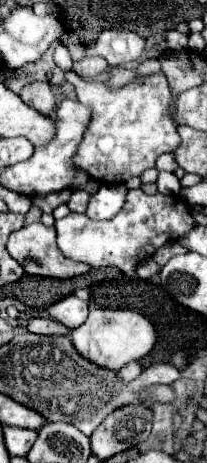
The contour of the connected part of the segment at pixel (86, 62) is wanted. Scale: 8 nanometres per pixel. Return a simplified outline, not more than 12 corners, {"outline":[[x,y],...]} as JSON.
{"outline":[[83,57],[71,71],[79,77],[97,77],[105,69],[103,57]]}

